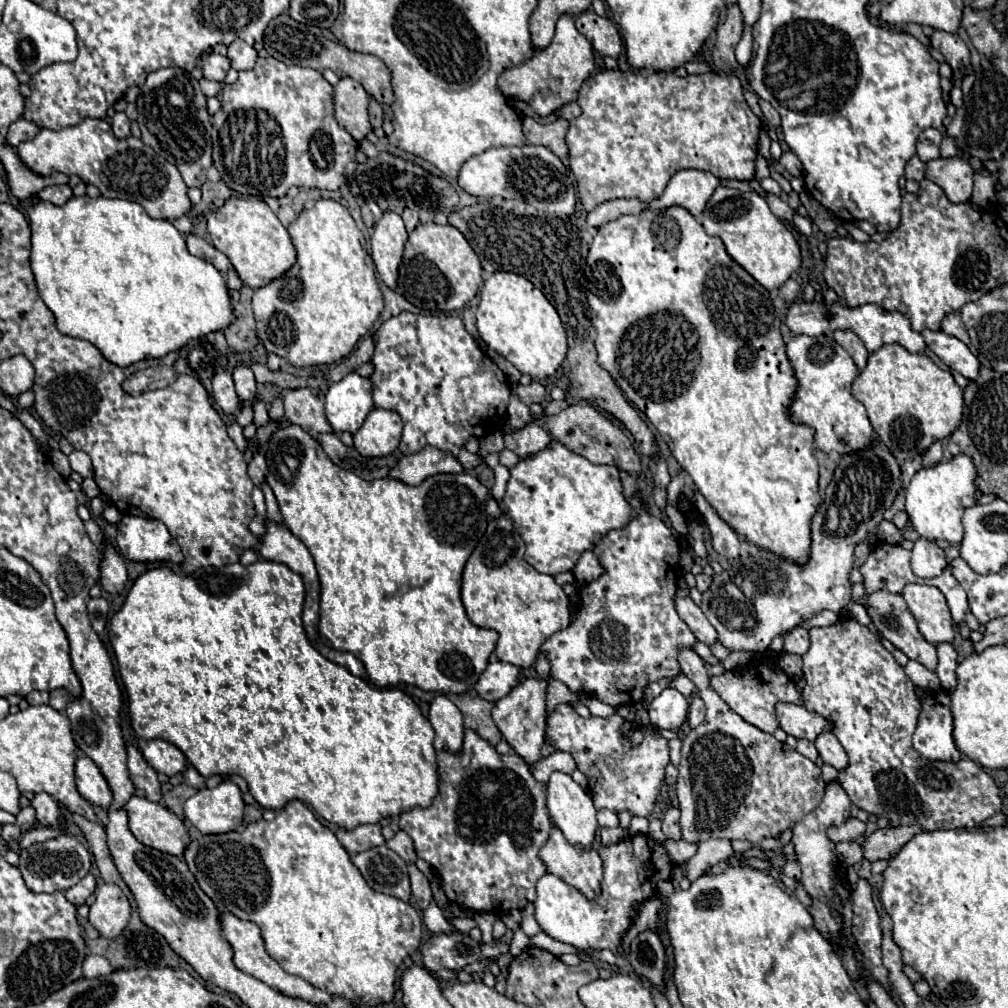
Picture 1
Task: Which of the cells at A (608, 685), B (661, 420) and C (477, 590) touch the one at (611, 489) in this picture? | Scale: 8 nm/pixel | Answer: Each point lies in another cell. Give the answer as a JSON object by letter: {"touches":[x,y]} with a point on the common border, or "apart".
{"A":{"touches":[609,531]},"B":"apart","C":{"touches":[525,548]}}

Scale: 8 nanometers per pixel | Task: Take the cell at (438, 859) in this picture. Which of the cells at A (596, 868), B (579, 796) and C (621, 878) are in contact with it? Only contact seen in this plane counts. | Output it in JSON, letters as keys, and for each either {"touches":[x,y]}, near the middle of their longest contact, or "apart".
{"A":{"touches":[542,847]},"B":{"touches":[547,806]},"C":{"touches":[535,887]}}

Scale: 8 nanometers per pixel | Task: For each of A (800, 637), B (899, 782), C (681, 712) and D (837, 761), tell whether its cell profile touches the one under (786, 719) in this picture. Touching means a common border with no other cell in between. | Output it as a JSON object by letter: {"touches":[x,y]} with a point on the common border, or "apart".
{"A":"apart","B":{"touches":[819,715]},"C":"apart","D":{"touches":[821,732]}}

